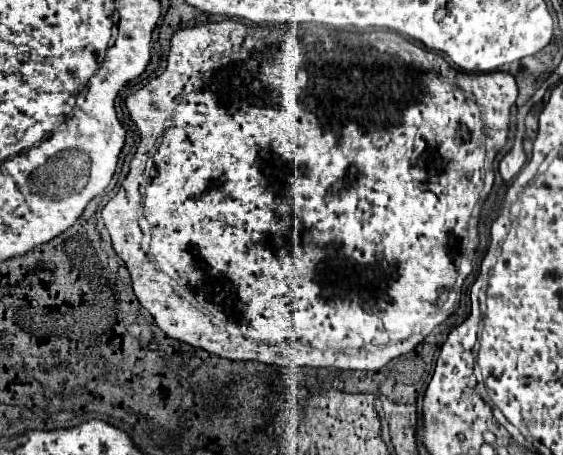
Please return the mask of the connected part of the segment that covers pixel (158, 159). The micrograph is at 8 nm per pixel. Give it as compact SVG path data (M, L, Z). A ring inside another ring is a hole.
M221 20L221 22L209 22L209 24L201 24L195 28L183 28L177 30L171 38L171 50L169 50L169 64L167 70L151 80L147 86L143 86L141 90L137 90L135 94L131 94L125 104L127 110L133 118L133 122L137 124L139 132L141 132L141 142L139 148L131 160L131 170L127 174L127 178L123 180L119 192L105 204L105 208L101 210L103 222L109 230L113 248L117 252L117 256L125 262L129 274L131 274L131 284L133 284L133 292L139 298L141 306L145 310L149 310L149 314L155 318L157 326L171 338L181 340L191 344L193 348L201 348L207 350L211 354L217 354L221 358L227 360L255 360L255 362L263 362L263 364L271 364L271 366L283 366L283 368L301 368L308 366L311 368L337 368L337 370L381 370L383 366L387 366L393 358L411 352L415 346L419 346L435 326L439 326L441 322L445 322L459 306L459 290L463 280L471 274L471 262L475 256L475 250L478 250L479 236L477 224L480 218L482 205L491 193L495 173L493 170L493 161L498 152L505 146L507 142L507 134L509 134L509 114L511 114L511 106L517 100L517 84L515 78L509 72L487 72L487 74L469 74L469 72L459 72L455 68L451 68L441 56L429 52L429 50L421 50L417 44L409 42L411 38L405 34L399 34L395 30L389 28L331 28L325 24L315 24L315 22L301 22L301 24L279 24L276 26L251 26L251 32L247 32L249 28L241 22L235 20ZM179 286L191 290L191 294L197 298L197 302L201 302L203 296L203 306L211 312L211 314L225 314L230 323L224 326L215 326L209 318L209 314L195 302L189 302L187 298L179 296Z

